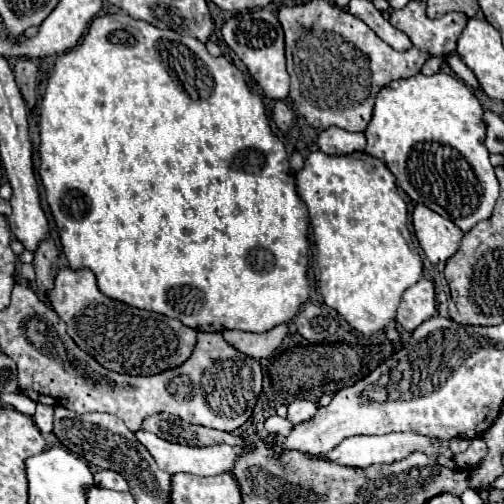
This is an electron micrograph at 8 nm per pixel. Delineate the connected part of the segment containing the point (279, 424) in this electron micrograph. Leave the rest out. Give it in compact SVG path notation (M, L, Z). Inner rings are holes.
M275 414L275 416L267 418L265 428L267 428L269 434L275 434L275 436L281 436L281 438L287 438L287 436L293 432L295 424L293 424L289 418L281 418L281 416Z

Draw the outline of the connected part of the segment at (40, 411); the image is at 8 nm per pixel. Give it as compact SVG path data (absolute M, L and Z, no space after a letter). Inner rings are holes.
M37 404L37 412L33 414L33 420L35 420L37 428L41 430L41 434L53 432L53 406Z

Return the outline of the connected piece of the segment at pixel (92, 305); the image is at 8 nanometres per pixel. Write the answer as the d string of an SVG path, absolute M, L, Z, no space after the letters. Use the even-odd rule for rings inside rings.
M61 268L55 276L53 288L47 292L49 302L53 310L59 314L59 318L67 324L67 334L73 338L73 342L87 354L91 354L101 366L113 370L113 372L125 372L125 374L143 374L149 376L153 372L163 372L165 368L175 368L177 364L183 364L189 358L189 352L195 348L195 330L181 324L175 318L149 312L149 310L139 310L129 304L123 304L119 300L113 300L99 292L95 284L95 274L89 268Z

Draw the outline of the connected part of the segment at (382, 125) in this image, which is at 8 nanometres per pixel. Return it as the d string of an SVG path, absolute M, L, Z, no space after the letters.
M421 72L389 82L375 100L373 118L365 130L365 152L387 164L395 174L397 184L417 202L433 208L433 212L453 220L463 232L469 232L479 220L489 218L499 196L499 184L485 148L483 108L475 92L459 78L445 72L425 76Z

